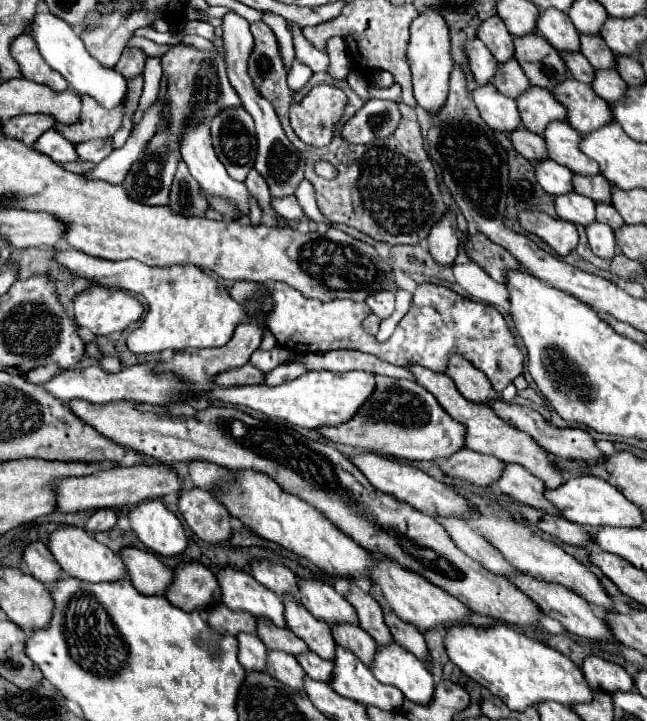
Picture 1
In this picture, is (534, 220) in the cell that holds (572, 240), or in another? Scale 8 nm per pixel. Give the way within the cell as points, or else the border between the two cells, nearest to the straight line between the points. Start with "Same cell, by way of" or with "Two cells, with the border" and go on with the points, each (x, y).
Same cell, by way of (552, 232)

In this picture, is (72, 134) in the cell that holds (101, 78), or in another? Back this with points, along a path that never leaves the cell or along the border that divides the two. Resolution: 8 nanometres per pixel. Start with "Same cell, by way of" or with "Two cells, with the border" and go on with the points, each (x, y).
Two cells, with the border (81, 96), (92, 98), (93, 102), (97, 103), (97, 106), (103, 107), (105, 110), (115, 109), (123, 104)

